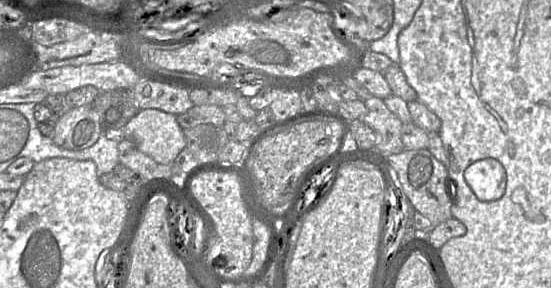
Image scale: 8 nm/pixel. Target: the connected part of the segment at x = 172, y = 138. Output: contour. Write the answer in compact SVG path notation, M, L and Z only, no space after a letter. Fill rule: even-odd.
M144 109L123 127L124 139L132 141L136 148L159 164L173 164L178 154L186 147L184 130L176 119L177 115L158 109Z

